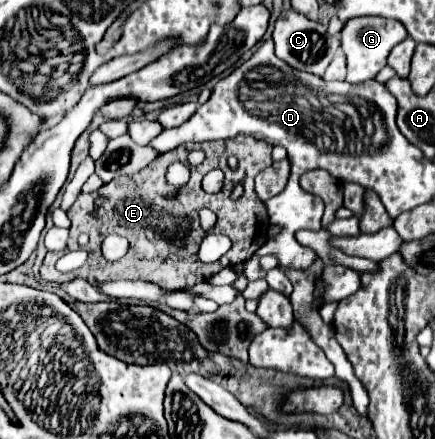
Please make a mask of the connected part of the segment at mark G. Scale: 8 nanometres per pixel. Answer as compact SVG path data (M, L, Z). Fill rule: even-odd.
M361 16L351 18L345 28L341 30L341 46L347 56L347 82L357 84L375 78L375 74L385 66L385 58L397 46L407 38L407 30L399 20L381 18L381 16Z

